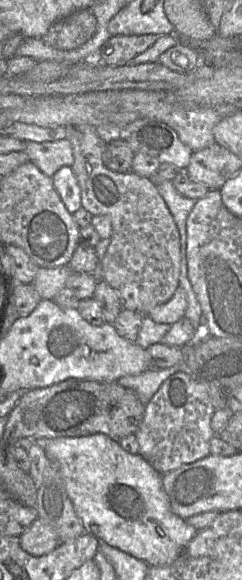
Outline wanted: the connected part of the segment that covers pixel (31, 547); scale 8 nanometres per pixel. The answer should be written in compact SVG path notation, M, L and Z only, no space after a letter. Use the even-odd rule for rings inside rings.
M40 518L35 519L19 538L21 548L32 556L46 555L61 543L57 531Z

